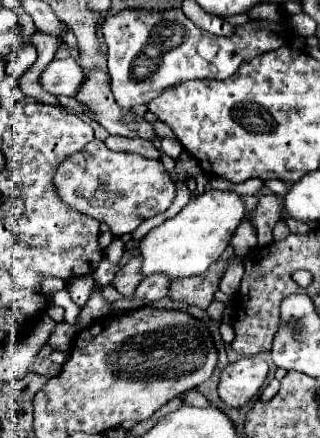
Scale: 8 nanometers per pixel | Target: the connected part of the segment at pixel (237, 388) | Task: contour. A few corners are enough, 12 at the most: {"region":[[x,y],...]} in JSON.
{"region":[[258,355],[228,363],[220,399],[244,407],[262,389],[268,365]]}

